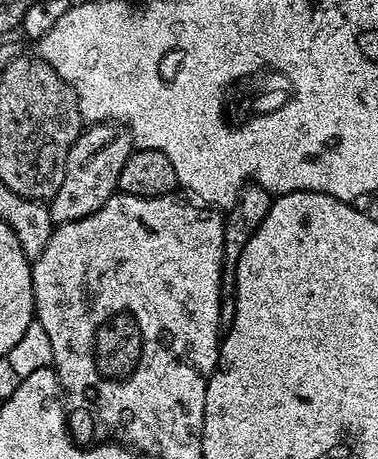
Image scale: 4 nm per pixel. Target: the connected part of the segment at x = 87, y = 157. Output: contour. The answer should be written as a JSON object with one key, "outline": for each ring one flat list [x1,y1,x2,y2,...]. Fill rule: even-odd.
{"outline":[[108,122,84,127,80,136,73,142,72,149,69,150,61,188,49,201,52,225,68,224,101,210,107,199,116,195,121,170,127,159,131,157,132,151,131,133,124,125]]}

